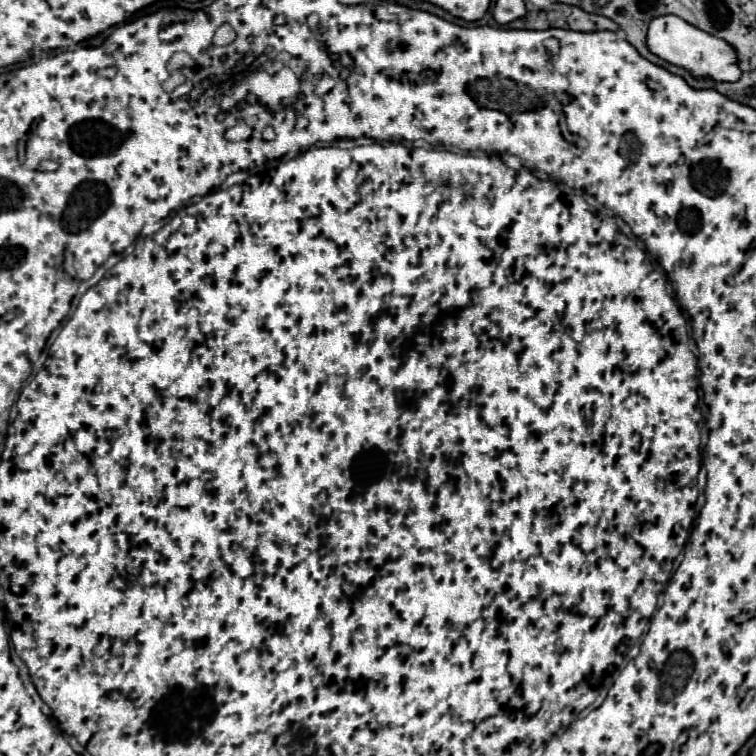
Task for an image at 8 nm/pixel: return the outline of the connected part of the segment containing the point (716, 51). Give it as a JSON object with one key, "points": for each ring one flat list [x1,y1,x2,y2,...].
{"points":[[663,15,657,17,649,23,649,33,647,33,647,45,649,51,659,55,661,59,685,67,693,75,705,75,711,79,739,79,739,65,735,51,731,49,729,43,725,43,719,37,713,37,705,31,697,31,697,27,691,27,687,21,675,15]]}

